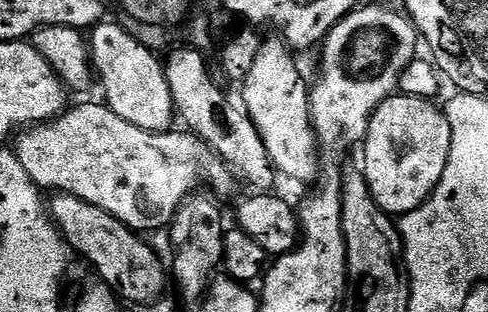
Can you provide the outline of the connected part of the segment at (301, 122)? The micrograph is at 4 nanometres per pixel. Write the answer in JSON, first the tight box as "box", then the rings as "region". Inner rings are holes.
{"box":[242,40,322,182],"region":[[[265,40],[261,44],[254,67],[242,82],[242,105],[256,125],[258,135],[266,145],[266,151],[269,152],[275,168],[296,181],[315,182],[321,176],[322,153],[312,126],[310,85],[309,82],[304,82],[304,77],[292,58],[293,50],[283,40],[275,40]]]}

